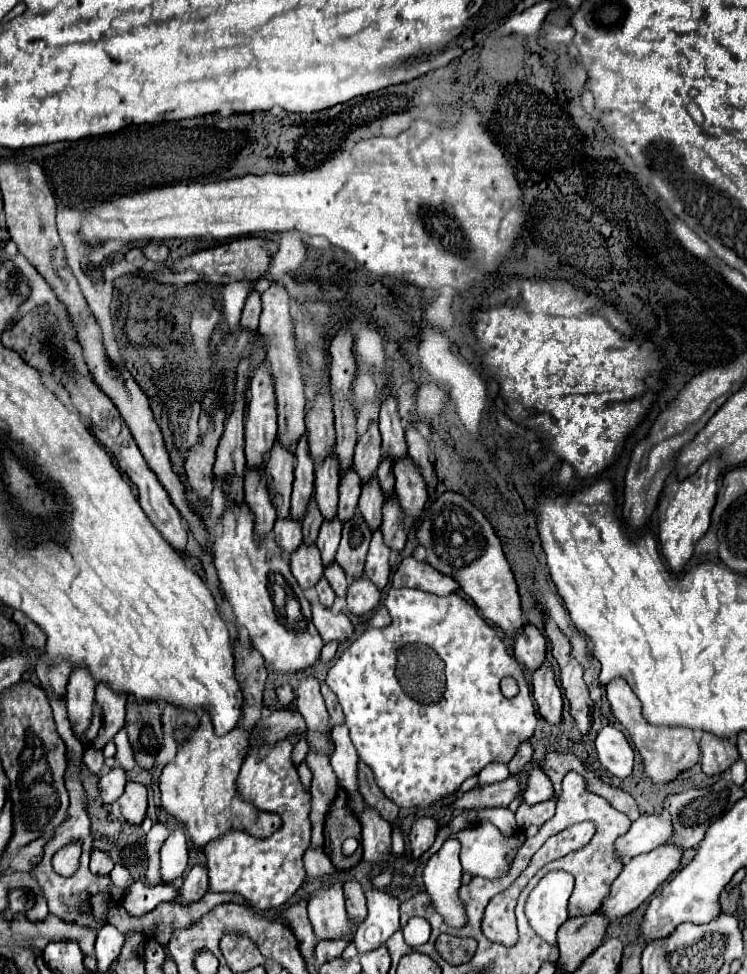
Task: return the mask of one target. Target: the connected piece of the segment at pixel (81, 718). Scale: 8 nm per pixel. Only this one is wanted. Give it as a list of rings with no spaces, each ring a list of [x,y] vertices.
[[[75,667],[71,671],[71,679],[67,683],[67,695],[65,695],[69,721],[73,725],[75,737],[85,733],[91,723],[93,695],[95,695],[95,681],[91,679],[91,675],[87,675],[87,667]]]

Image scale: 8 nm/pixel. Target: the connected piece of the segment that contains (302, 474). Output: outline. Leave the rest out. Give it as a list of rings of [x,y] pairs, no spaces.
[[[307,433],[295,445],[295,481],[291,495],[291,515],[295,519],[303,519],[305,507],[313,495],[315,481],[315,463],[311,463],[311,455],[307,455]]]

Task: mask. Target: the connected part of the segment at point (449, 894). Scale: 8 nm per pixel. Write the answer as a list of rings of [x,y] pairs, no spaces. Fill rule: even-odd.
[[[449,837],[443,841],[441,849],[429,857],[425,869],[423,869],[423,885],[427,889],[427,893],[433,899],[435,909],[445,917],[445,923],[449,923],[451,927],[463,927],[465,923],[465,911],[463,905],[457,897],[457,889],[461,887],[461,863],[459,863],[459,841]]]

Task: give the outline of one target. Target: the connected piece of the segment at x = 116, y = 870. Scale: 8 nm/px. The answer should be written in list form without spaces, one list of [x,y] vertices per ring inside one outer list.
[[[119,863],[113,867],[113,871],[111,871],[109,875],[111,875],[111,881],[117,883],[117,887],[131,885],[131,875],[129,875],[129,871],[127,871],[123,865],[119,865]]]

